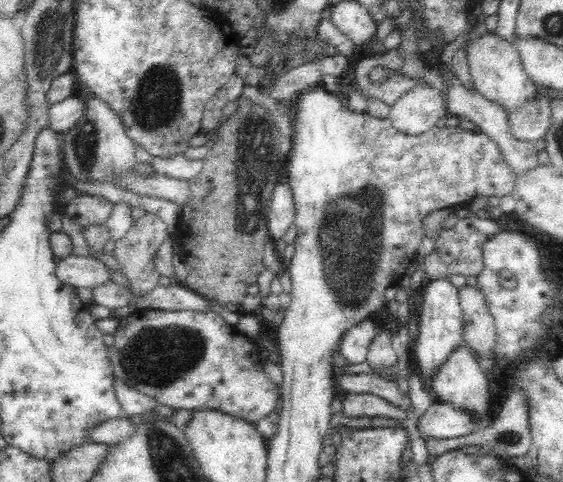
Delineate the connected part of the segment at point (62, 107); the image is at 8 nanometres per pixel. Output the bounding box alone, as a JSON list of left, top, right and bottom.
[48,94,84,133]

